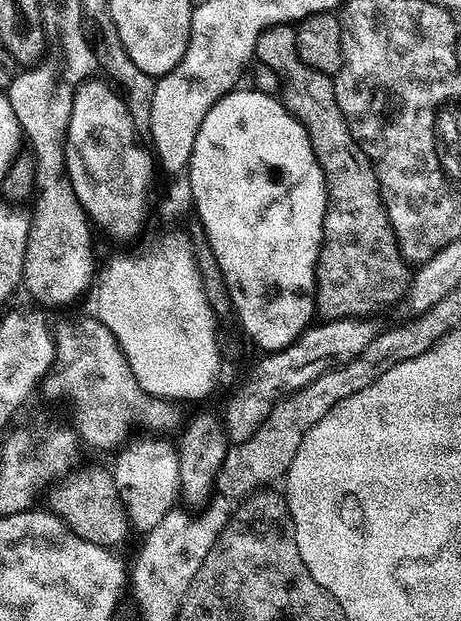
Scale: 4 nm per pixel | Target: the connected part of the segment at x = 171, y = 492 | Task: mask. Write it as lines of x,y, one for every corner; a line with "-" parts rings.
144,434
148,436
140,436
129,439
115,453
116,465
110,469
110,475
114,486
118,490
118,494
122,498
122,502
126,506
129,519
133,527
141,528
141,533
147,534
154,526
158,526
158,522
162,520
168,511
175,509
178,502
176,499
181,499
182,493
180,488
179,476
179,451
175,443
172,444
168,440
163,440
163,435
160,434

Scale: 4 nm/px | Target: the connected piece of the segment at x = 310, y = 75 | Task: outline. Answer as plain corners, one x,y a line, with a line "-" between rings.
275,24
273,28
265,28
263,34
258,38
256,43
255,59
261,64
270,66
270,70
274,70
274,74
278,74
282,85
282,103
288,109
290,115
294,119
299,120
300,124
308,132
310,138
310,146
314,150
314,158
318,158
318,166
322,166
322,174
326,182
326,190
328,191
328,205
326,206
326,214
324,215
324,242
320,246
320,257
316,263
316,311
324,320
347,320
349,316
368,316
376,314
379,308
384,308
387,304
392,304
401,299
408,291
408,282
410,279
410,268
405,260
400,256
398,250
398,242
394,230
390,226
390,218
384,209
384,203
380,197
380,187
376,181
376,175
372,169
372,160
358,146
358,142
354,138
354,134
350,134
350,126
344,117
342,109
338,106
336,95
332,89
334,83
333,77
326,75
325,72
314,70
300,57
298,46
296,45
296,30
292,24

